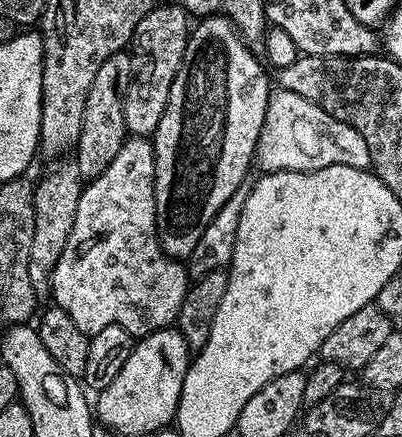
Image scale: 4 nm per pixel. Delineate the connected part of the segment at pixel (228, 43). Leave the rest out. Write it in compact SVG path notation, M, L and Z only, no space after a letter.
M204 16L196 24L199 25L190 29L183 61L175 72L167 105L153 137L157 234L165 254L180 262L193 254L193 246L197 246L205 226L213 222L213 214L217 214L217 210L229 202L233 190L248 179L247 171L253 168L255 147L259 145L265 122L267 100L273 91L272 85L267 85L260 57L251 53L254 51L227 17Z

